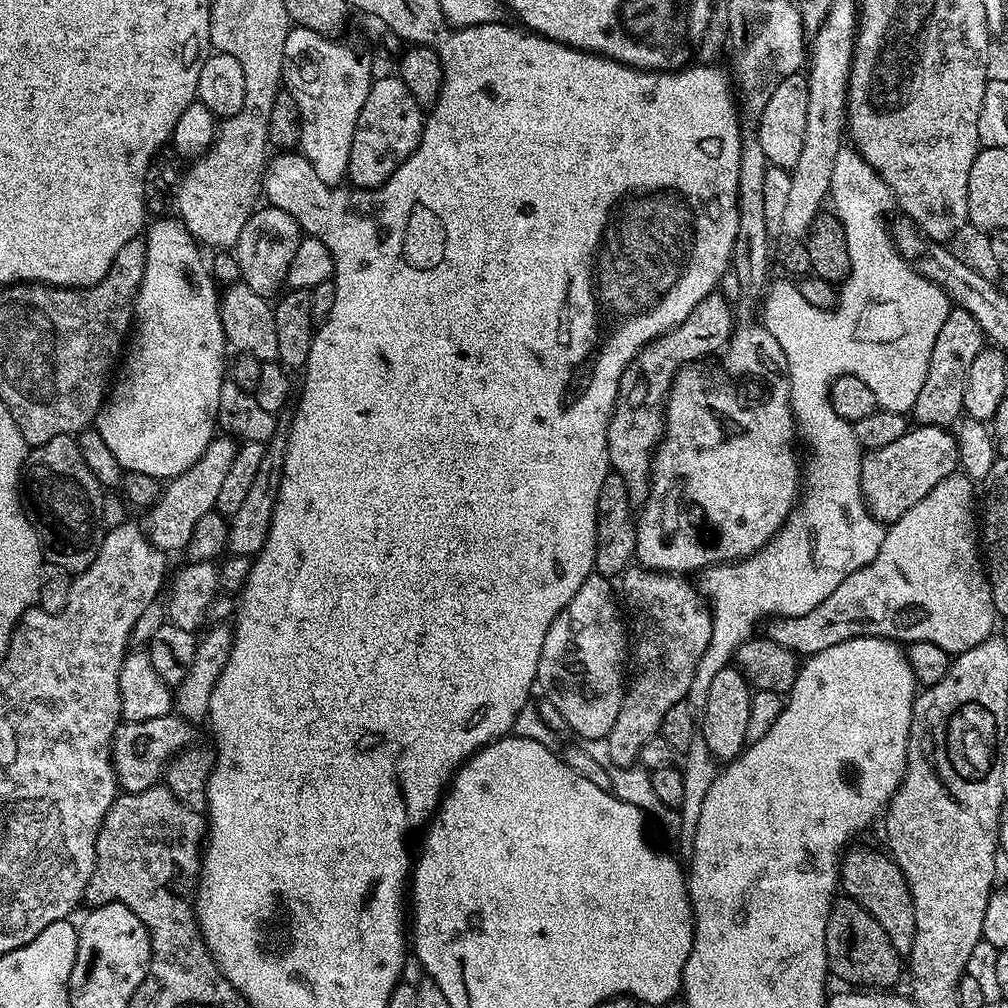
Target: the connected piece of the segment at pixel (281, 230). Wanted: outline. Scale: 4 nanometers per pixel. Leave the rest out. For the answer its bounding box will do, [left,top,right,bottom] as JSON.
[234,206,301,301]

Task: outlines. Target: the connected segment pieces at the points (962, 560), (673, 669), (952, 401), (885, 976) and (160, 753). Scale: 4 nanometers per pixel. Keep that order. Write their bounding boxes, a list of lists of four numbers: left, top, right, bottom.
[[767,474,998,658],[606,566,712,768],[910,307,985,428],[826,894,902,990],[112,714,193,792]]

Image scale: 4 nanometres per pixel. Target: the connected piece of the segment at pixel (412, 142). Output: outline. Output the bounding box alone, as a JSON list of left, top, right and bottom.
[347,75,425,188]

